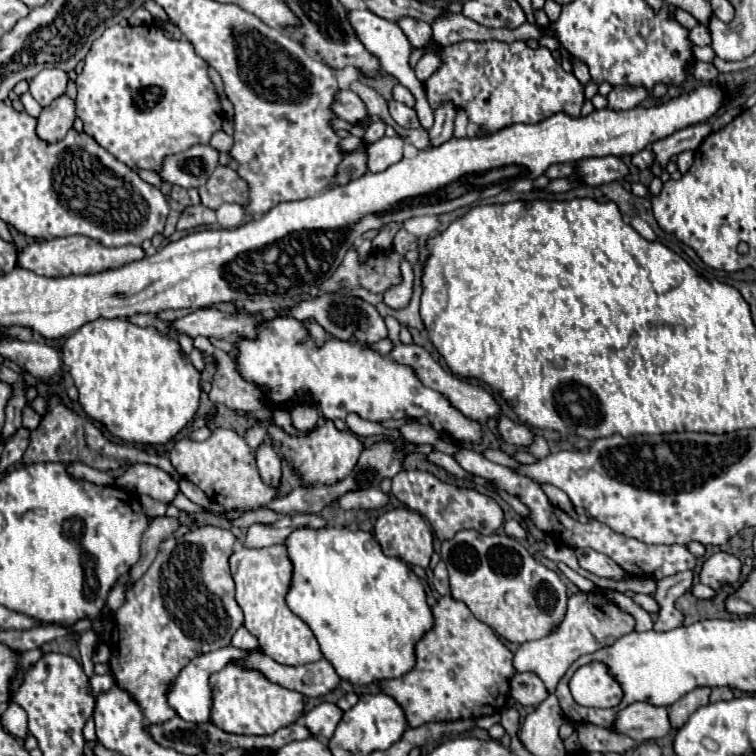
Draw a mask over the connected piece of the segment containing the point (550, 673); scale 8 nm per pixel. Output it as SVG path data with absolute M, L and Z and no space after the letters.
M574 593L568 597L568 609L564 619L556 625L552 633L548 633L542 639L526 641L520 645L520 649L514 655L514 667L518 673L534 671L544 681L548 693L554 693L556 683L578 657L612 645L622 635L634 631L634 625L634 617L602 593Z

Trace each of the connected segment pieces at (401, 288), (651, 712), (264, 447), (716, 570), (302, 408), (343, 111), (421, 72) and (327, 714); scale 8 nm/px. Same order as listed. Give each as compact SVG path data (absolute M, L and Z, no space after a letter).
M392 285L384 293L384 303L394 307L394 309L400 309L400 307L408 305L410 295L412 295L412 285Z
M632 703L616 715L614 729L630 735L634 741L660 739L672 731L668 707L656 707L650 703Z
M262 443L256 451L256 459L258 459L258 471L260 471L260 477L266 481L266 483L280 483L280 457L278 453L274 451L272 443Z
M714 553L702 563L702 569L698 573L700 583L720 589L724 583L734 583L740 575L740 561L734 555L728 553Z
M300 403L292 409L292 425L300 431L310 431L316 427L318 411L312 403Z
M342 89L340 95L336 95L336 103L332 105L332 109L336 111L336 115L344 121L350 123L364 123L368 119L368 109L362 103L362 99L350 91L350 89Z
M428 53L428 55L424 55L424 57L418 61L418 65L414 67L418 81L426 83L426 81L440 69L440 65L442 65L440 55L436 55L436 53Z
M320 703L304 715L304 725L314 737L328 741L336 729L336 723L340 721L340 715L342 711L334 703Z

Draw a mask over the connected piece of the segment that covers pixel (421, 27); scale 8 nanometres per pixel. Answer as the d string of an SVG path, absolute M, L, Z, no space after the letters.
M404 17L404 19L398 21L398 25L406 33L412 47L424 47L424 45L428 45L432 41L432 27L428 23L424 23L424 21Z

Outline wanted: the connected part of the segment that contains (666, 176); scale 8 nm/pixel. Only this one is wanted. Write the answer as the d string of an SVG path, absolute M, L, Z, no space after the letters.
M698 123L692 127L684 127L672 135L668 135L668 139L662 139L660 143L654 143L652 149L656 153L656 161L662 165L663 172L660 179L663 183L670 179L670 174L665 170L666 163L670 161L672 155L680 155L682 151L696 151L696 147L700 147L700 143L712 133L712 127L708 123Z

